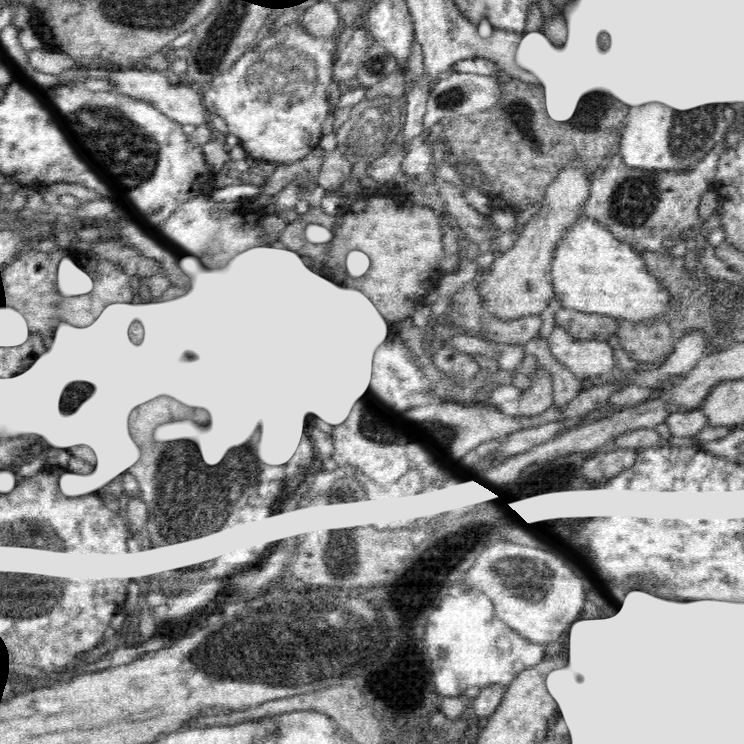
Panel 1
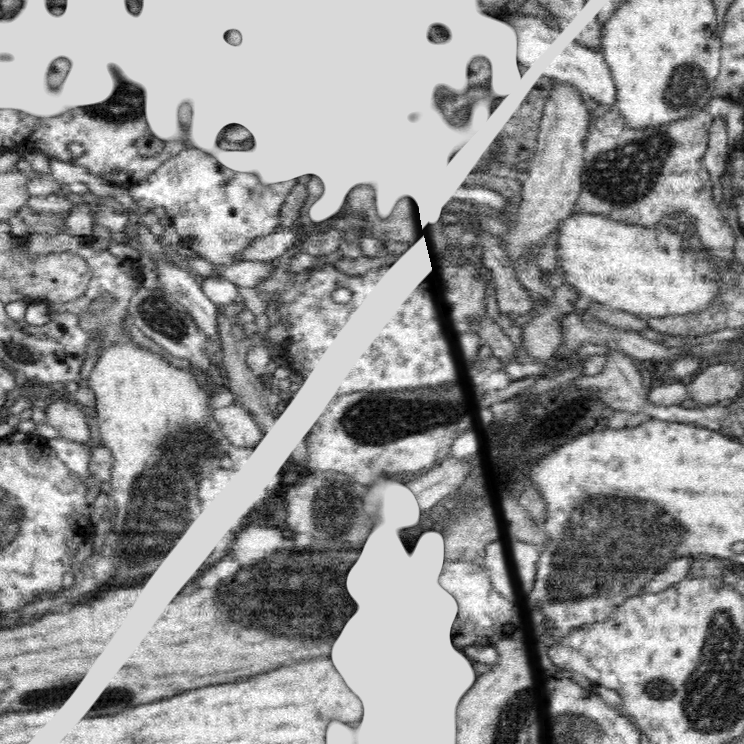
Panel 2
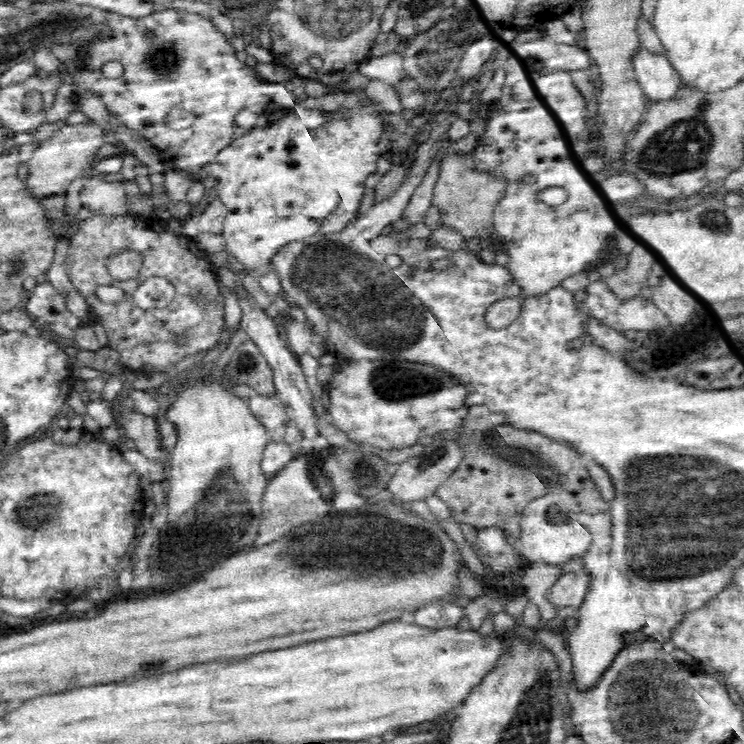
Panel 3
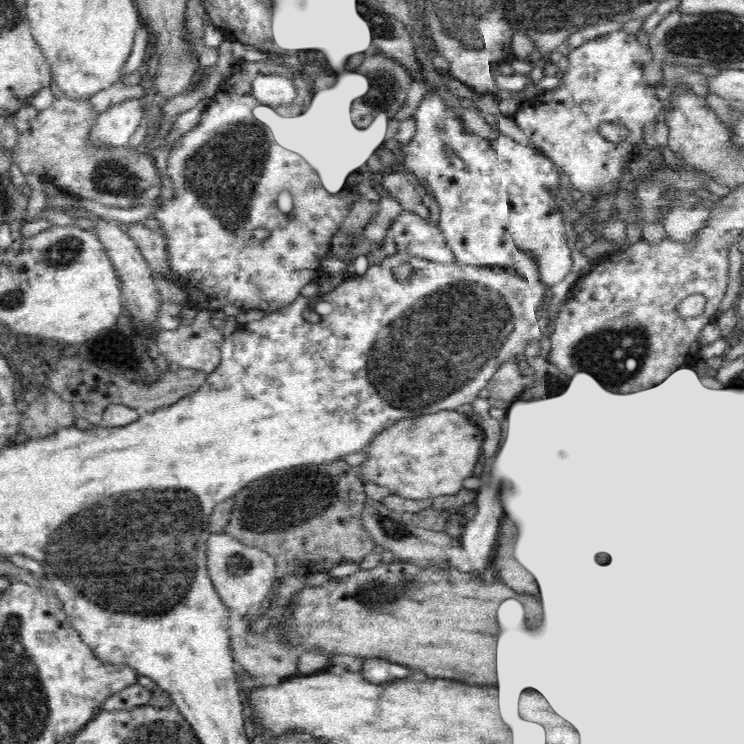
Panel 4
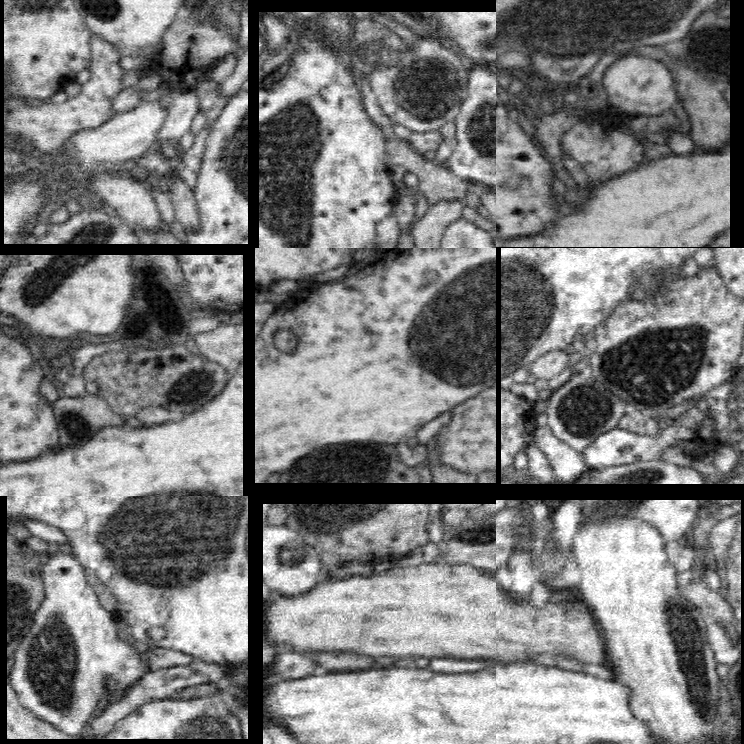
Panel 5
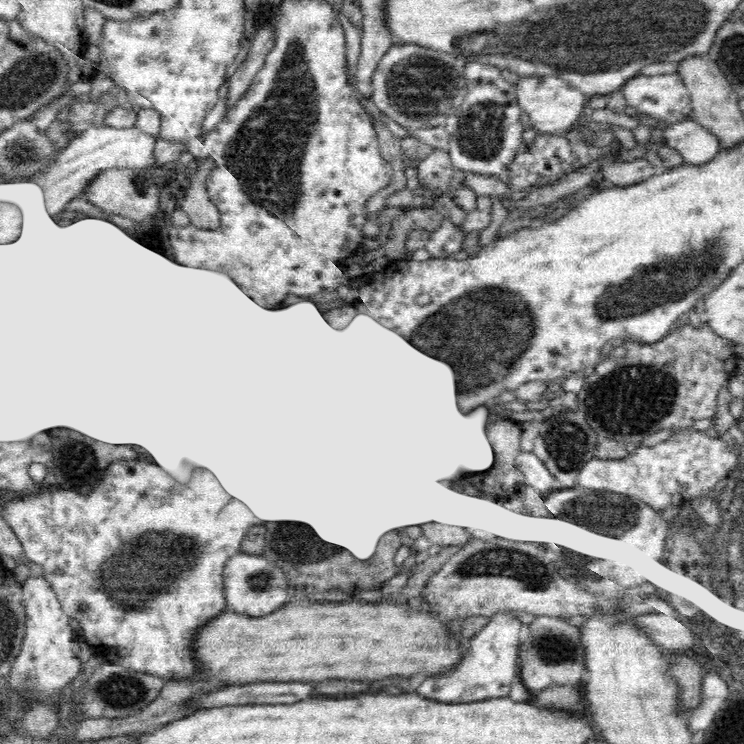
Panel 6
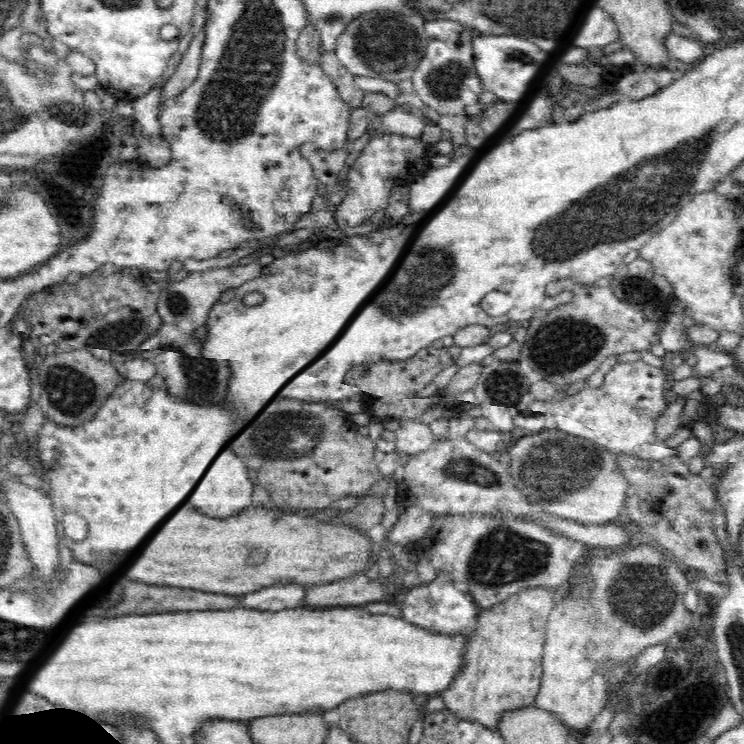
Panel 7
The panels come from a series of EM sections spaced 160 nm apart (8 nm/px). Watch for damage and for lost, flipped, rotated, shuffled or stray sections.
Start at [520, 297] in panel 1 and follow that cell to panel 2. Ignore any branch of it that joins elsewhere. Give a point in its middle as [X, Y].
[549, 190]

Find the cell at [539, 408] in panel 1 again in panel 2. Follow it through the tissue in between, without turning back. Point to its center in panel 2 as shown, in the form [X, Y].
[542, 335]

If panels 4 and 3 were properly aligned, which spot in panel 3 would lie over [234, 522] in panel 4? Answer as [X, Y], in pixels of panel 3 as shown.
[581, 490]

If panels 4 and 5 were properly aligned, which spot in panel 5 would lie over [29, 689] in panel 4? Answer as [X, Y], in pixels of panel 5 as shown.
[73, 670]

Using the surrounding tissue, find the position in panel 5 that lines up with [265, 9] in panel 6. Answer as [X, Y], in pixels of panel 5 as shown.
[266, 21]

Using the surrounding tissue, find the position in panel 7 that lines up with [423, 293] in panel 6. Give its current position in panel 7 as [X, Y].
[388, 250]

